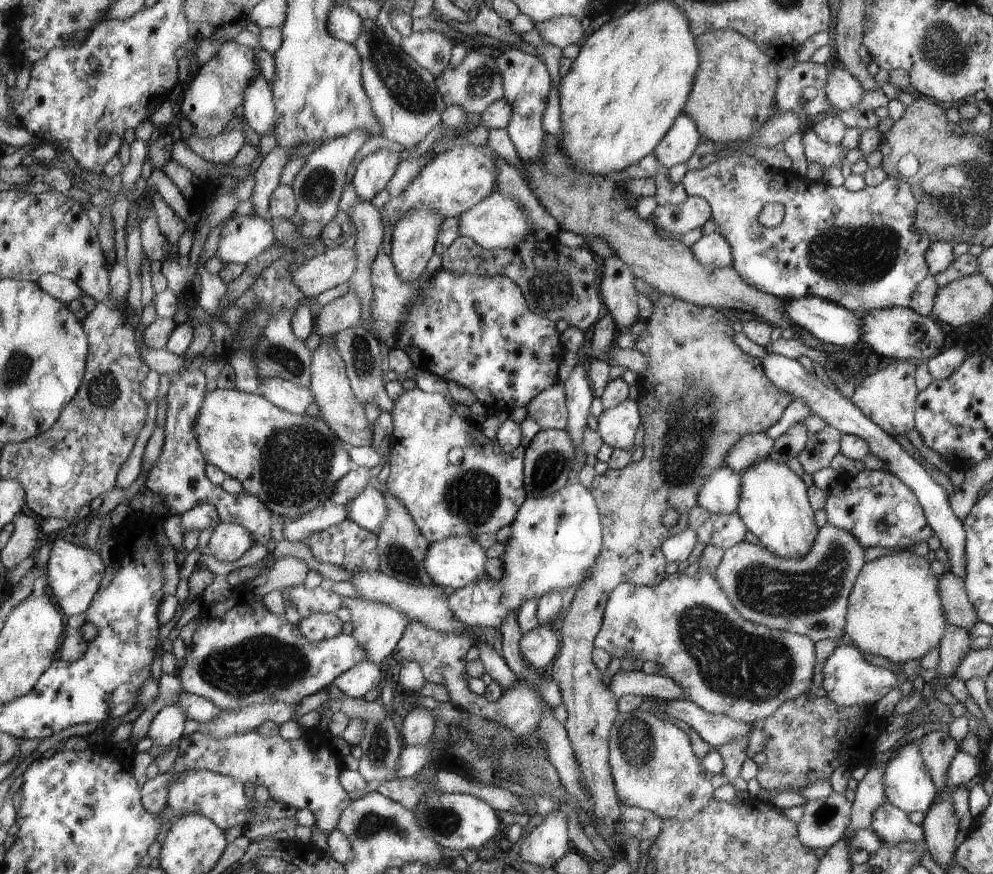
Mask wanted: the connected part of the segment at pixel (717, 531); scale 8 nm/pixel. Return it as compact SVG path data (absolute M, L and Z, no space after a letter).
M738 513L719 515L713 522L713 533L707 544L726 550L744 541L746 531L744 521Z

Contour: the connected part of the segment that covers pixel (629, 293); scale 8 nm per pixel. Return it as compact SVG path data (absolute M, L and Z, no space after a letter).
M618 257L605 259L600 294L604 312L612 315L617 327L630 328L641 319L638 315L636 278L627 264Z

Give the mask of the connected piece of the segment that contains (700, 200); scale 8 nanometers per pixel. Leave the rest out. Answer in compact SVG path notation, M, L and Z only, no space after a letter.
M691 196L677 205L656 205L649 220L676 240L694 228L702 228L711 219L711 204L704 197Z

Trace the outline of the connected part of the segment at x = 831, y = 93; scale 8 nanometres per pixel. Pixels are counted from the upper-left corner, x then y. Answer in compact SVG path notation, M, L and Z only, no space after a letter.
M834 66L826 81L825 93L831 106L848 111L857 108L864 88L846 69Z

